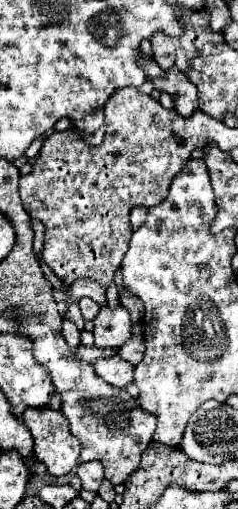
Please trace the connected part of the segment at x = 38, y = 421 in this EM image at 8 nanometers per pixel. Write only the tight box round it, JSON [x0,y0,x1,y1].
[23,407,81,477]

